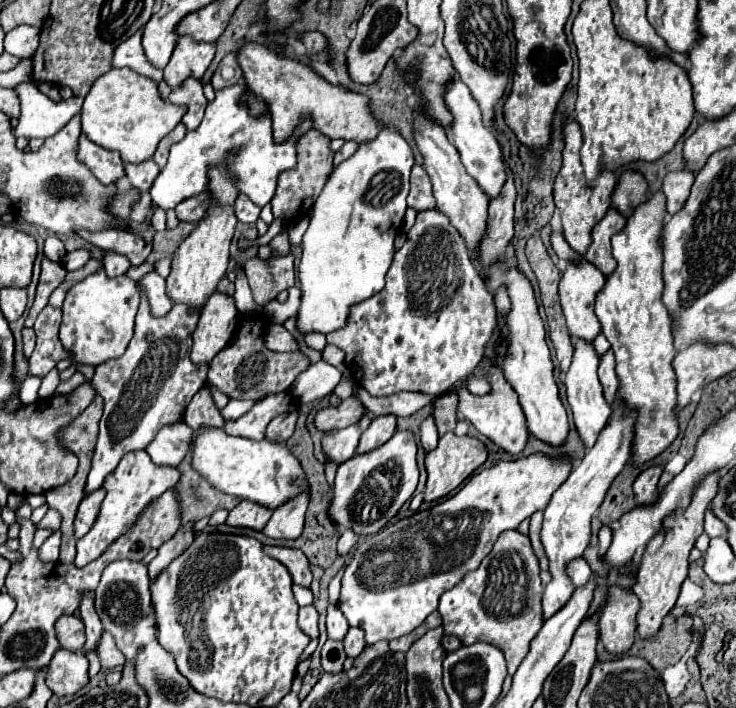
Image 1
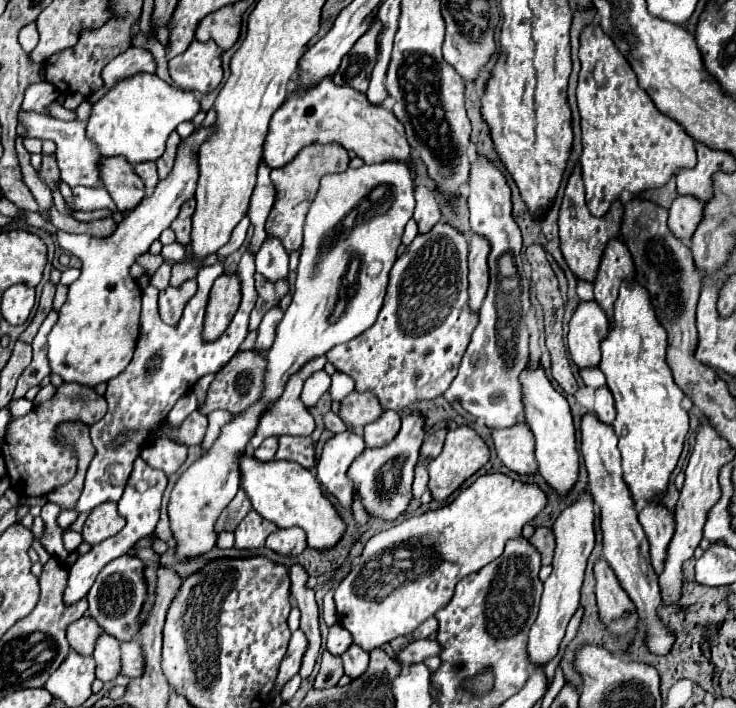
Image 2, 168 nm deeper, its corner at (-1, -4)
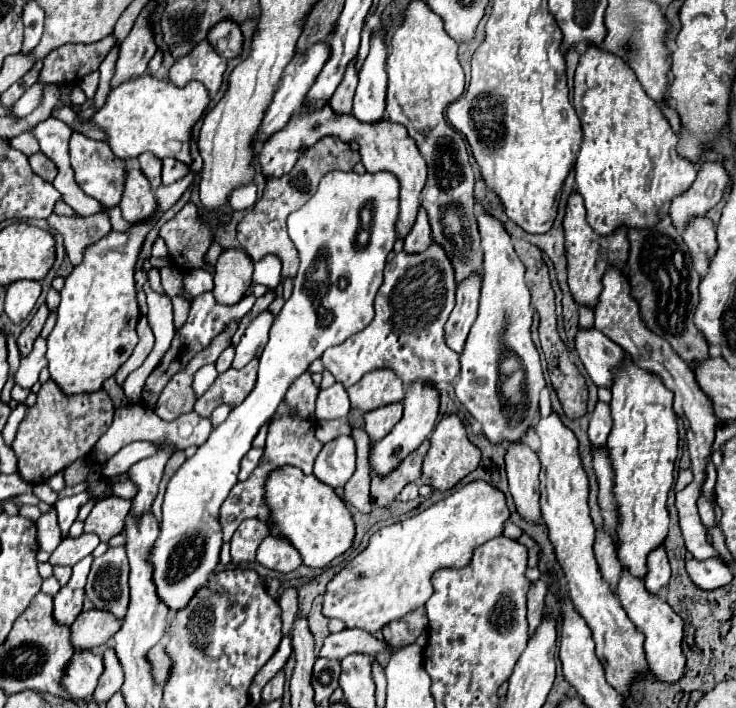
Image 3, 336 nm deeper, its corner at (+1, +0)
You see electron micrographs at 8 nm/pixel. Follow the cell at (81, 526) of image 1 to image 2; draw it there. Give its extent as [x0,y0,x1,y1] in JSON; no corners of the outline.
[83,502,123,544]

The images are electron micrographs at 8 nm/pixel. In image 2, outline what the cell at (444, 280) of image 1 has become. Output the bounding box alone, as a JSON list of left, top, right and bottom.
[325,222,479,414]

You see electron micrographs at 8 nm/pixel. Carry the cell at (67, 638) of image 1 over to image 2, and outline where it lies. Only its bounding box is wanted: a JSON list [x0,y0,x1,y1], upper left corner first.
[67,616,101,656]

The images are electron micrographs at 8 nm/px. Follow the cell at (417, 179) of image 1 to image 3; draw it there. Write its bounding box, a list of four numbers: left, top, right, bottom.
[405,208,431,254]

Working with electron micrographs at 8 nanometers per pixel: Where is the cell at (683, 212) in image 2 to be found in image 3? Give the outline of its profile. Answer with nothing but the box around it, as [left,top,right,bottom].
[683,218,717,260]

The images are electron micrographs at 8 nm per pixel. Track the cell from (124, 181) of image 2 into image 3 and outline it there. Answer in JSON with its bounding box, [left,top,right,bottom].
[119,170,157,224]

